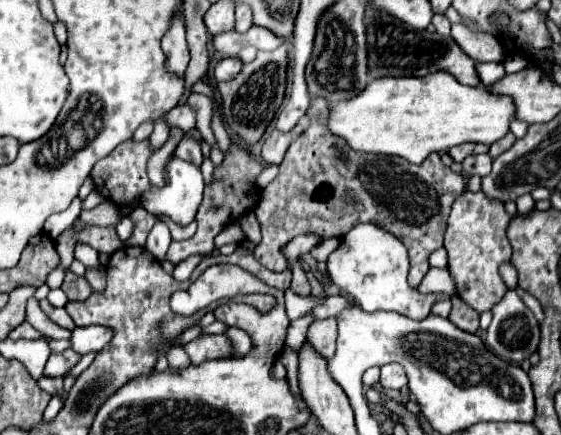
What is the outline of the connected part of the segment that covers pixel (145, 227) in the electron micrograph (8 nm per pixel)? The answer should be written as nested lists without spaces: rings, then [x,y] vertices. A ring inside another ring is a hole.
[[[141,205],[137,207],[137,209],[133,209],[131,211],[131,219],[133,219],[133,233],[131,233],[131,237],[127,239],[127,241],[123,241],[125,245],[141,245],[143,247],[143,243],[145,243],[145,239],[147,239],[147,233],[151,231],[151,227],[155,225],[155,221],[157,221],[157,217],[155,215],[151,215],[151,213],[147,213]]]

